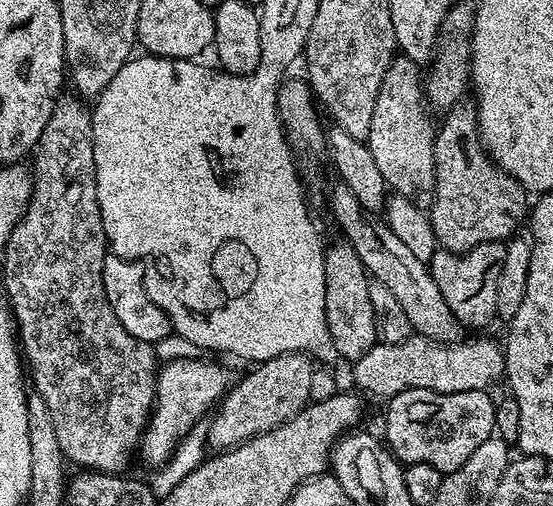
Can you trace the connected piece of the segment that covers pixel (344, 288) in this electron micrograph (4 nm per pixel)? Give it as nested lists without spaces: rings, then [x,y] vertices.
[[[340,239],[337,245],[329,244],[324,250],[326,271],[326,319],[328,341],[336,347],[341,360],[354,363],[377,344],[374,309],[370,301],[370,274],[365,269],[358,251],[347,239]]]

